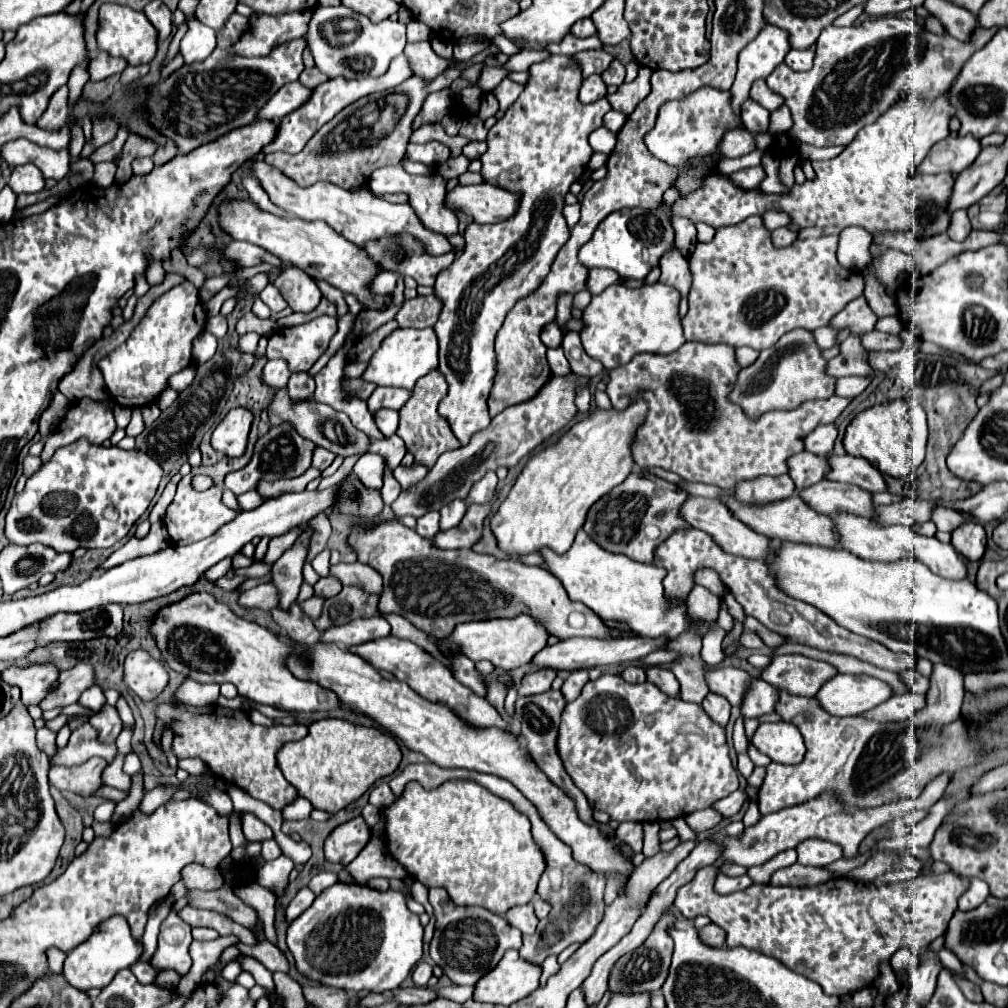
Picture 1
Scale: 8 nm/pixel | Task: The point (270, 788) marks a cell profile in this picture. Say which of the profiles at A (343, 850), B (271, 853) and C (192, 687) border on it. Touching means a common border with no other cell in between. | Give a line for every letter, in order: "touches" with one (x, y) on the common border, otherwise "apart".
A: apart
B: apart
C: touches (191, 705)

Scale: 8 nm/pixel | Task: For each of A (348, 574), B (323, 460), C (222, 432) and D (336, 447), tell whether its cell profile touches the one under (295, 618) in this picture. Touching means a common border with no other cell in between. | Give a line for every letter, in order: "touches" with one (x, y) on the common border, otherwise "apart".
A: apart
B: apart
C: apart
D: apart

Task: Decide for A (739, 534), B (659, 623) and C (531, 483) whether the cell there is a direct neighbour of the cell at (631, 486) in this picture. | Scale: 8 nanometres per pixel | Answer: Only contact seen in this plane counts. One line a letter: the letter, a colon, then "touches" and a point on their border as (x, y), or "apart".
A: touches (681, 517)
B: touches (611, 551)
C: touches (602, 496)

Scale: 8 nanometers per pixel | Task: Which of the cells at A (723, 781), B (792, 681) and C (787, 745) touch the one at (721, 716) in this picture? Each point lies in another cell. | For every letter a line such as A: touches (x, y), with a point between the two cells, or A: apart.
A: touches (709, 717)
B: apart
C: apart

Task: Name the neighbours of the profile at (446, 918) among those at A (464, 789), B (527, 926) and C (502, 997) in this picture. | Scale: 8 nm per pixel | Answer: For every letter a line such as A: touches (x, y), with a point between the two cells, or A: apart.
A: touches (465, 905)
B: touches (512, 925)
C: touches (495, 965)

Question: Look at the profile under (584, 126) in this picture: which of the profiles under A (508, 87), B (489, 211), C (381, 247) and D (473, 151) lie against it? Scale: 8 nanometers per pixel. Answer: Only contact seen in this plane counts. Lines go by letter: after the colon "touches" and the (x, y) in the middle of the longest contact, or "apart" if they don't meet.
A: touches (517, 99)
B: touches (507, 190)
C: touches (445, 268)
D: touches (486, 150)

